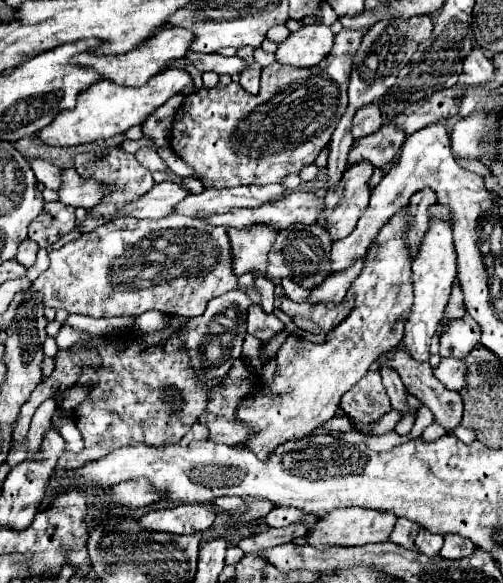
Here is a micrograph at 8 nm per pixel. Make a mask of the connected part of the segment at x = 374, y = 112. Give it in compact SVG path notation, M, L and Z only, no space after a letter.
M371 103L363 109L359 109L353 117L353 125L351 125L351 135L353 135L353 141L359 141L367 135L373 135L381 129L383 125L383 119L381 119L381 109L377 103Z

